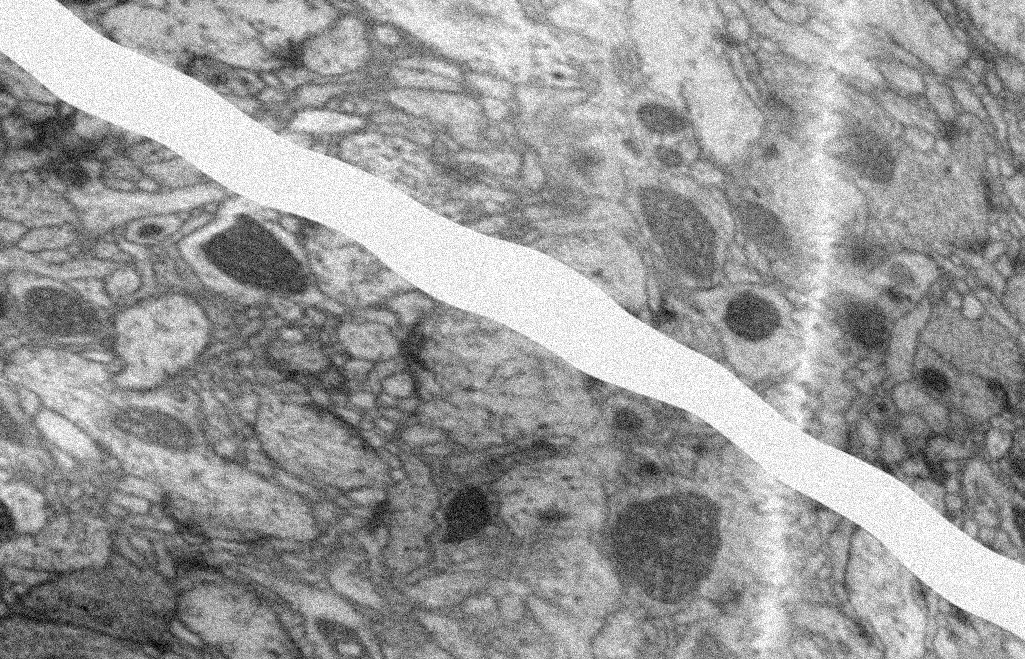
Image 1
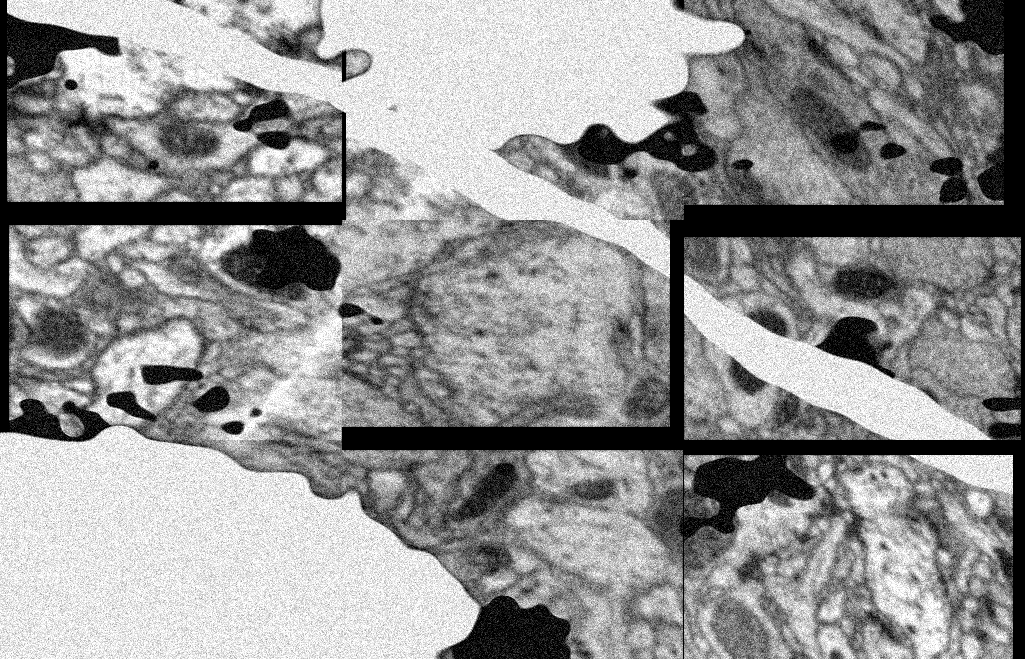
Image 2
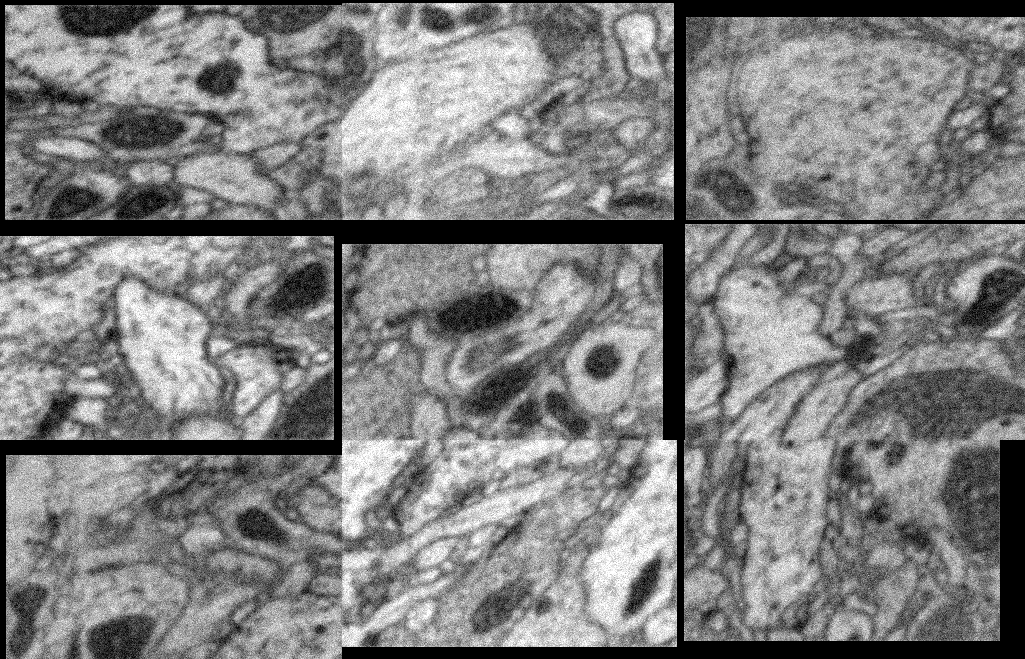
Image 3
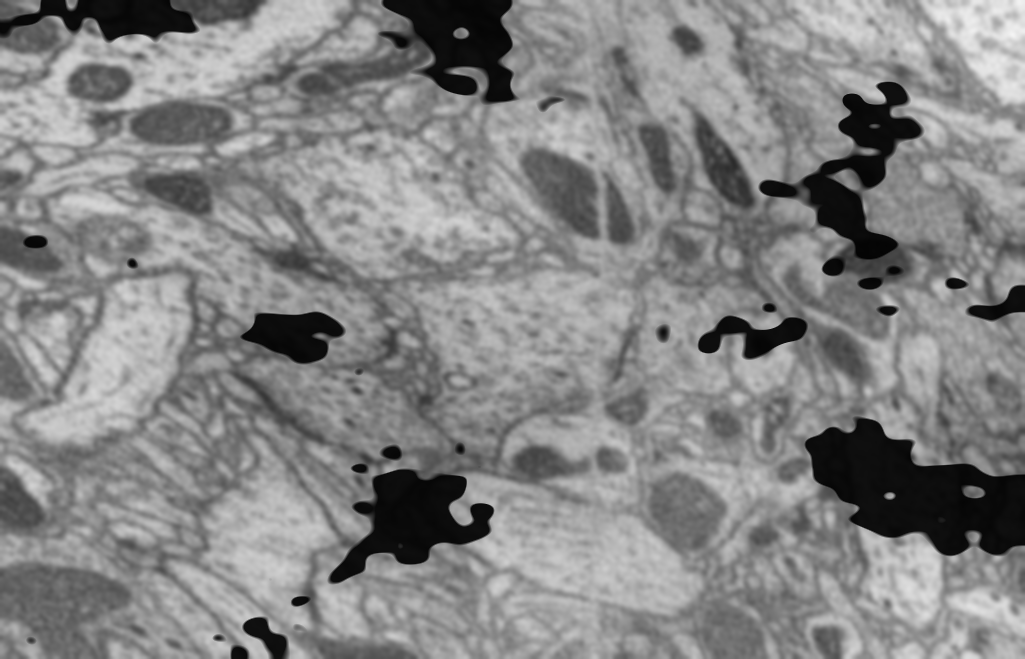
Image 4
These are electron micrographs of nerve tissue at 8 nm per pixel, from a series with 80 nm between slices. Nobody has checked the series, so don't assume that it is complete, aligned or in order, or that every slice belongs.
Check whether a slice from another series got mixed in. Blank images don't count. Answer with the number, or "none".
none

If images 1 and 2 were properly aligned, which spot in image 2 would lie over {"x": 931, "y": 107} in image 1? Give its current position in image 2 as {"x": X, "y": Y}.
{"x": 900, "y": 92}

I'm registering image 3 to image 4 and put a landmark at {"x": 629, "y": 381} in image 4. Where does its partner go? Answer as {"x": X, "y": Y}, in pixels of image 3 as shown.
{"x": 736, "y": 169}

